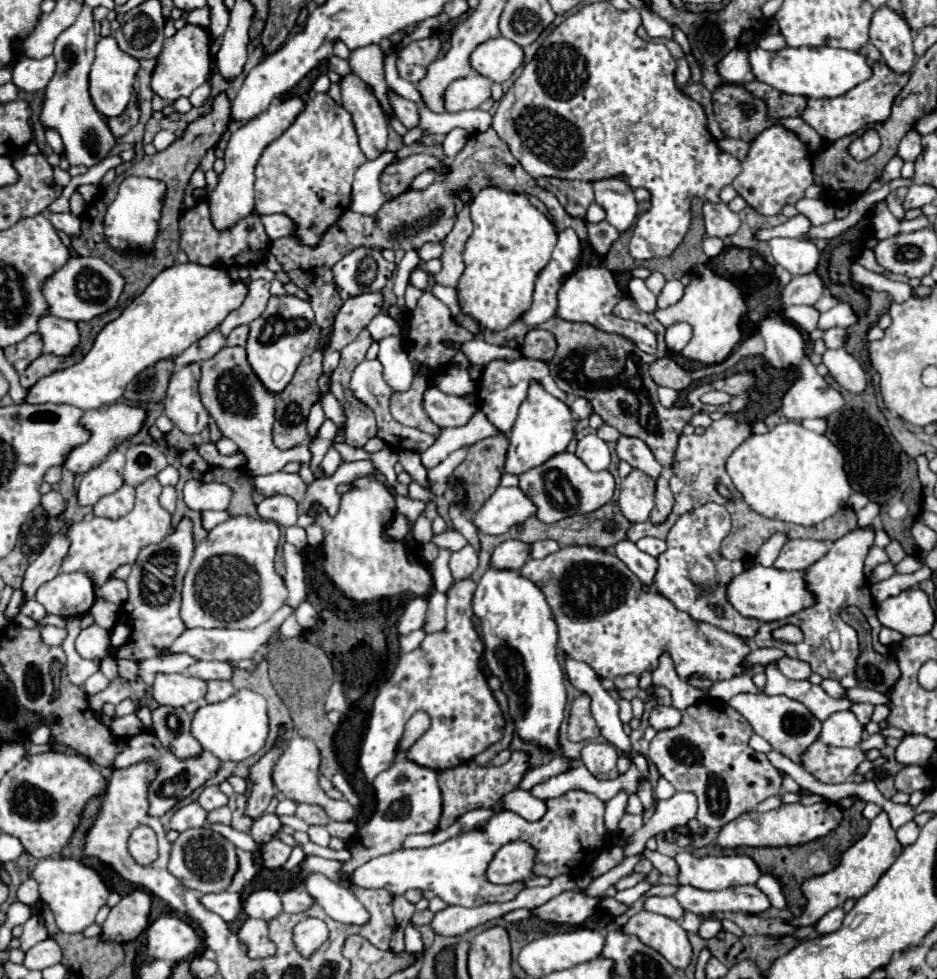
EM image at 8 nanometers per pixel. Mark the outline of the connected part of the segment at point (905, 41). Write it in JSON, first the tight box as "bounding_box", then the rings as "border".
{"bounding_box":[870,7,914,73],"border":[[[878,7],[870,23],[870,43],[882,53],[882,61],[896,73],[906,73],[914,65],[912,31],[904,17],[890,7]]]}

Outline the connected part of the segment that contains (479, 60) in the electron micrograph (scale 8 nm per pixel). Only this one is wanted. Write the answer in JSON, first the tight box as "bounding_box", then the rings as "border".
{"bounding_box":[470,37,524,83],"border":[[[496,37],[478,45],[470,55],[470,65],[476,73],[502,83],[522,65],[524,51],[506,37]]]}

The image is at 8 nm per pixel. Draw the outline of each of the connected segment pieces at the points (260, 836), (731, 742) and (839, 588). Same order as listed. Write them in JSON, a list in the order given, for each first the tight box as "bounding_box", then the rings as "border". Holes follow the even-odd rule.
[{"bounding_box":[250,815,282,847],"border":[[[262,815],[254,821],[250,835],[256,841],[256,845],[262,847],[280,831],[280,827],[282,827],[282,823],[280,823],[278,815]]]},{"bounding_box":[648,701,782,831],"border":[[[700,701],[682,711],[682,721],[674,729],[658,731],[656,737],[650,741],[648,749],[648,761],[652,761],[666,781],[672,783],[676,791],[690,791],[698,797],[698,815],[702,827],[720,831],[726,823],[734,821],[736,817],[754,811],[756,805],[768,797],[780,795],[782,791],[782,779],[778,769],[768,761],[764,753],[756,753],[748,741],[752,737],[750,725],[746,725],[746,719],[728,707],[726,703],[716,701]]]},{"bounding_box":[754,529,888,681],"border":[[[854,529],[854,533],[848,533],[846,537],[834,541],[832,547],[828,549],[828,553],[822,559],[818,559],[814,565],[810,565],[810,569],[806,569],[806,573],[804,573],[806,587],[814,595],[814,605],[808,607],[808,609],[802,609],[802,611],[798,611],[798,613],[794,613],[794,615],[790,615],[786,619],[760,625],[758,633],[754,635],[754,643],[758,647],[778,647],[778,649],[782,649],[786,653],[786,657],[806,661],[810,665],[812,673],[818,673],[822,679],[840,681],[842,677],[846,677],[850,673],[850,669],[854,669],[854,661],[858,659],[858,637],[856,637],[856,631],[840,619],[840,607],[856,605],[866,615],[866,619],[868,619],[868,623],[872,627],[874,651],[880,653],[880,655],[888,655],[888,647],[884,647],[878,641],[878,633],[880,633],[882,625],[880,625],[880,621],[876,617],[876,603],[874,603],[874,599],[870,595],[868,579],[864,577],[864,559],[866,559],[868,549],[872,547],[872,543],[874,543],[872,529]],[[786,623],[794,623],[794,625],[798,625],[802,629],[802,633],[804,633],[804,641],[802,643],[788,645],[788,643],[780,643],[780,641],[772,639],[770,633],[776,627],[786,625]],[[830,641],[840,641],[836,651],[834,651]]]}]

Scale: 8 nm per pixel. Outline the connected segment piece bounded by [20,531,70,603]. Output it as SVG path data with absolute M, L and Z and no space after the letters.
M60 531L50 545L40 553L40 557L30 563L30 567L24 573L24 581L20 585L22 589L22 603L26 603L30 597L36 595L38 587L50 579L54 579L60 573L60 563L64 555L68 553L68 541L66 541L66 531Z

